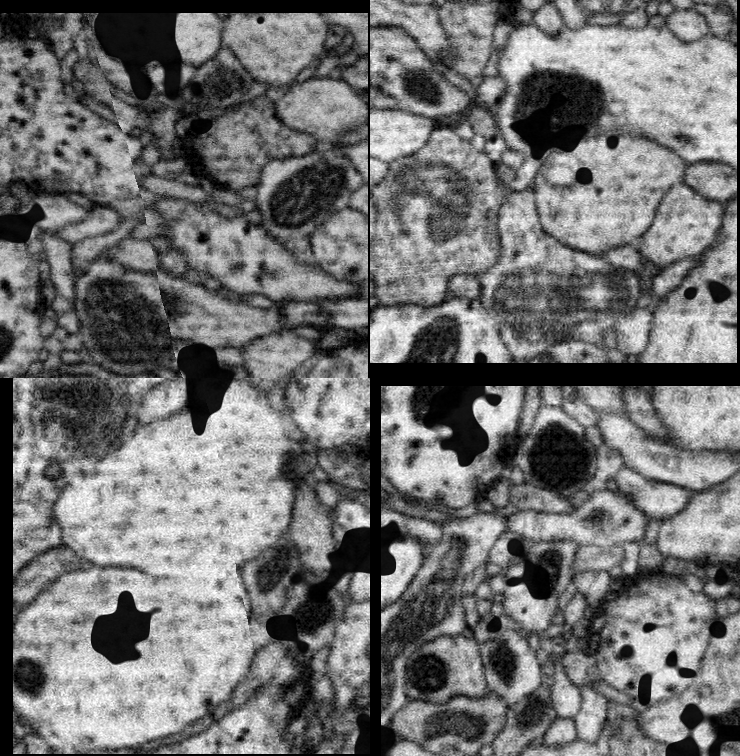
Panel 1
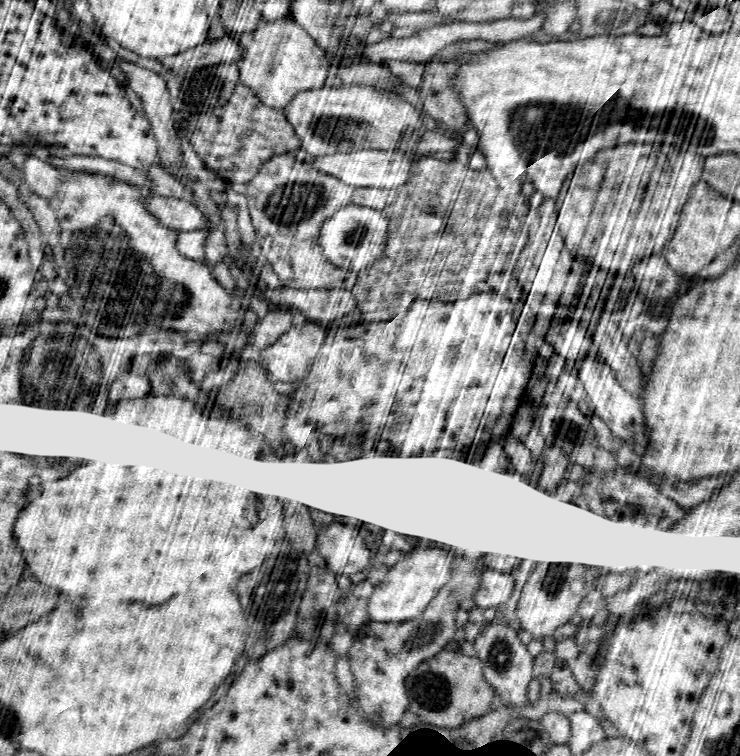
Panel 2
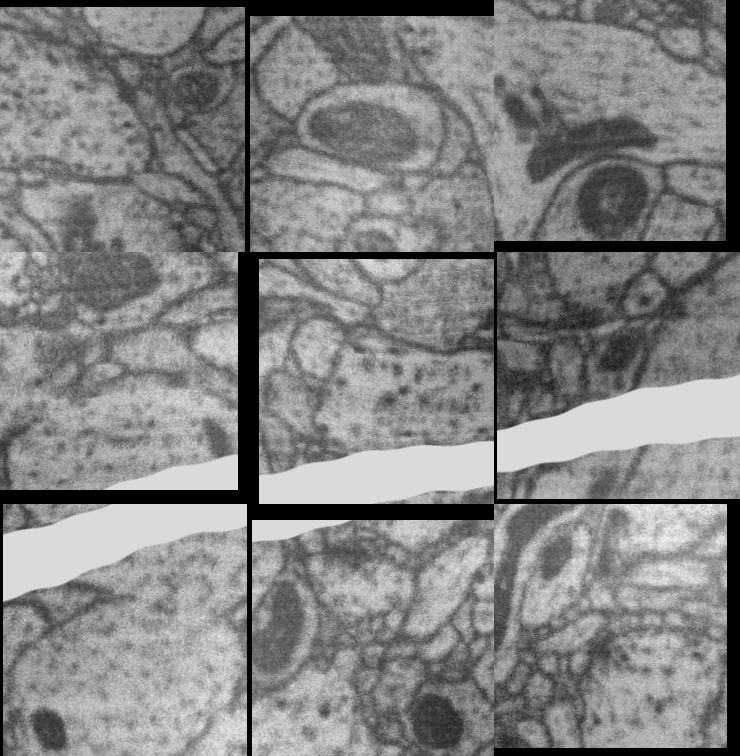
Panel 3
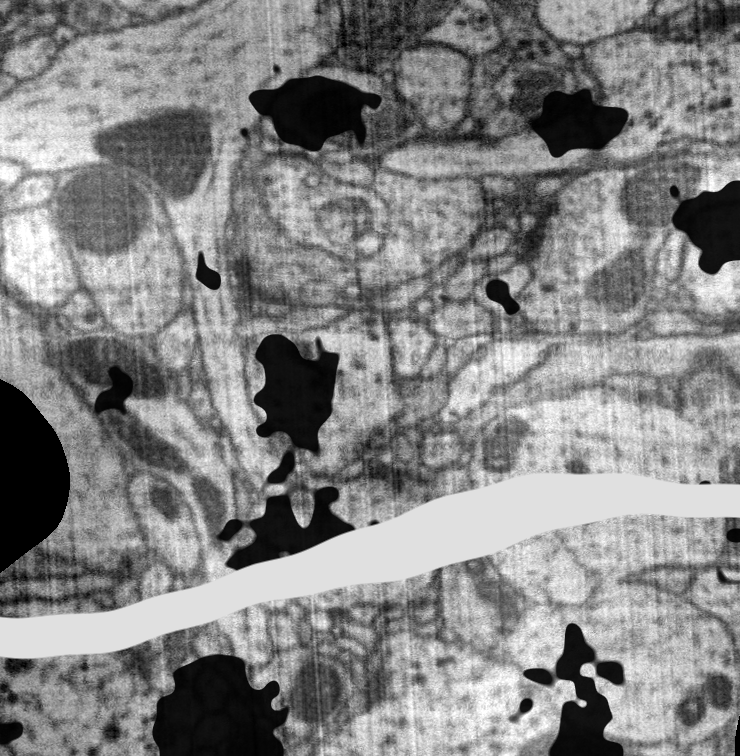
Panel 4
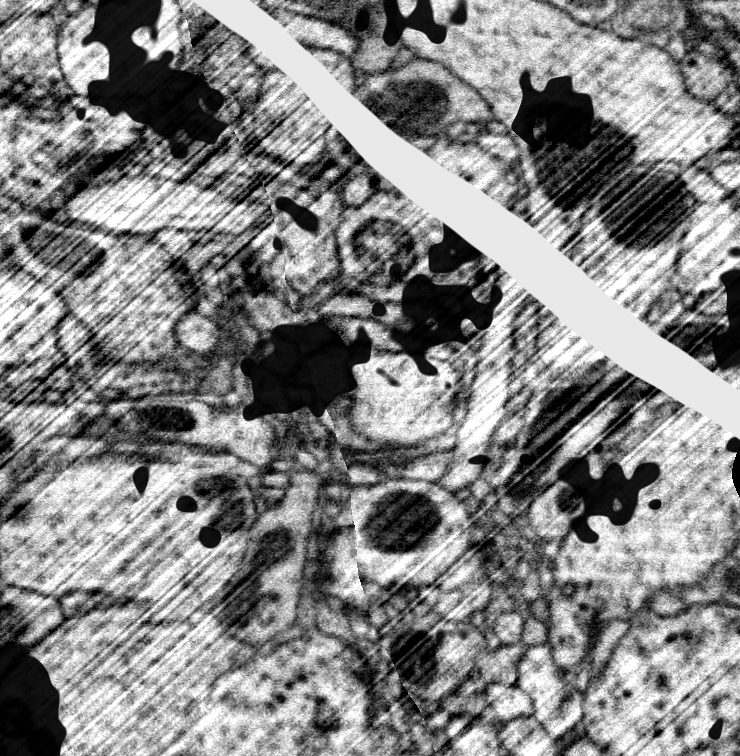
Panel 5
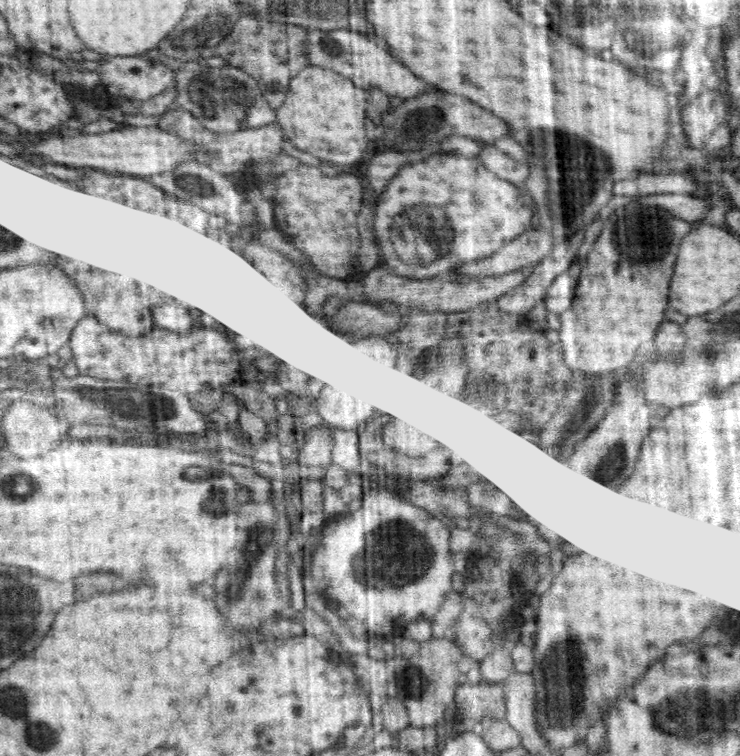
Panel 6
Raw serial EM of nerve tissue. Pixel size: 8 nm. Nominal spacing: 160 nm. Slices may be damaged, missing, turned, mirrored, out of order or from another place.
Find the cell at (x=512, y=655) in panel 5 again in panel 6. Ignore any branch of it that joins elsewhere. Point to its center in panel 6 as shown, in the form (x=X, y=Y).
(x=478, y=701)

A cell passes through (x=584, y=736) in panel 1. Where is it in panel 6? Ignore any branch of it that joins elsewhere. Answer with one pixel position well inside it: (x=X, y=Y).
(x=520, y=690)

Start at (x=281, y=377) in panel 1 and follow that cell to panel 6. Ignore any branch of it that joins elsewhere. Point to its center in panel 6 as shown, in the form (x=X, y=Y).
(x=347, y=402)

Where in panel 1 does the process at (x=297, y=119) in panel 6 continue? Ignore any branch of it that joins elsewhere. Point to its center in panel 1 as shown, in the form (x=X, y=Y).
(x=276, y=45)

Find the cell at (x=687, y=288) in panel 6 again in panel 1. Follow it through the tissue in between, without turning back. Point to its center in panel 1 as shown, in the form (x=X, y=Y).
(x=687, y=225)

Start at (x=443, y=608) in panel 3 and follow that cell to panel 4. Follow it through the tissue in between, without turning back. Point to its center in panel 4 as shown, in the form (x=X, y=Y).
(x=172, y=100)

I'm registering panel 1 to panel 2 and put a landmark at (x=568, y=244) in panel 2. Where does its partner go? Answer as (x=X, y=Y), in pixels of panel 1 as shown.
(x=546, y=248)

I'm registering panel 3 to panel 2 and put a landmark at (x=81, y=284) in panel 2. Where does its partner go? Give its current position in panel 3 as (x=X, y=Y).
(x=72, y=273)

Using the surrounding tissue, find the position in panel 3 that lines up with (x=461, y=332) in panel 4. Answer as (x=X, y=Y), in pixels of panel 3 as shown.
(x=277, y=334)

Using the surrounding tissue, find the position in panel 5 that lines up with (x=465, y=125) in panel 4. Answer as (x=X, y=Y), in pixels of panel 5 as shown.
(x=255, y=138)

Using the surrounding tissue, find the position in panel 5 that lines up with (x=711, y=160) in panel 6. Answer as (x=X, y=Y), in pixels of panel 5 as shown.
(x=711, y=140)

